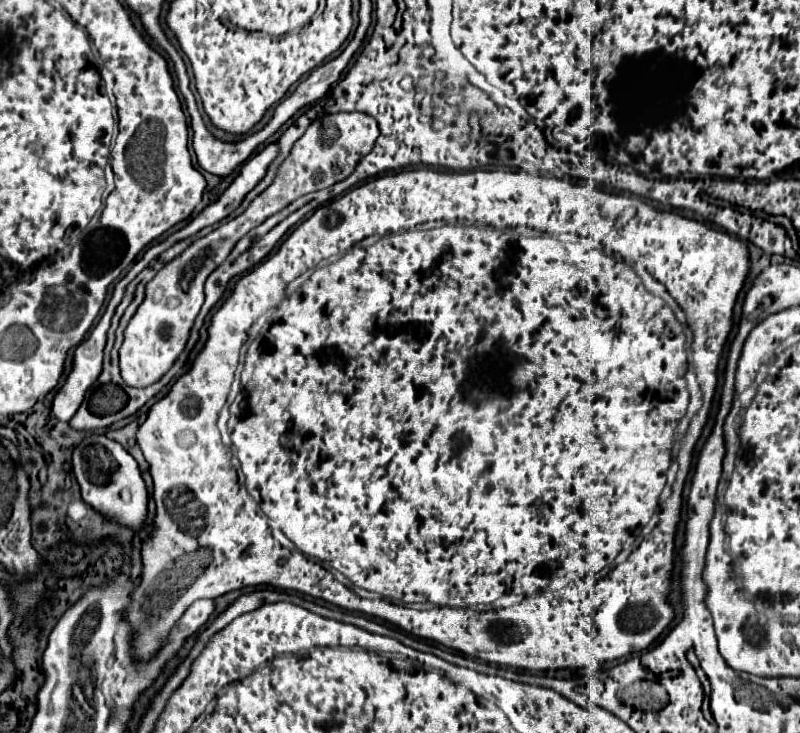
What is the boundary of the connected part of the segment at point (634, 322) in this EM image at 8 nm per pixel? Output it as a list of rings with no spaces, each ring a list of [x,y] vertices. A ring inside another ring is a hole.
[[[418,169],[418,171],[402,171],[402,173],[396,173],[396,175],[384,175],[384,177],[378,177],[378,179],[372,179],[372,181],[368,181],[368,183],[362,183],[362,185],[358,185],[358,187],[356,187],[356,189],[350,189],[350,191],[348,191],[348,193],[344,193],[344,195],[342,195],[342,197],[340,197],[340,199],[332,199],[332,201],[330,201],[330,203],[324,203],[324,205],[322,205],[322,207],[318,207],[318,209],[316,209],[316,211],[314,211],[314,213],[312,213],[312,215],[310,215],[310,217],[308,217],[308,219],[306,219],[306,221],[304,221],[304,223],[302,223],[302,225],[298,225],[298,227],[296,227],[296,229],[294,229],[294,231],[292,231],[292,233],[290,233],[290,235],[288,235],[288,237],[286,237],[286,241],[284,241],[284,243],[282,243],[282,245],[280,245],[280,249],[278,249],[278,251],[276,251],[276,253],[274,253],[274,255],[270,255],[270,257],[268,257],[268,259],[264,259],[264,261],[262,261],[262,263],[260,263],[260,265],[258,265],[258,267],[254,267],[254,269],[252,269],[252,271],[250,271],[250,273],[248,273],[248,275],[244,275],[244,277],[242,277],[242,279],[240,279],[240,281],[238,281],[238,283],[236,283],[236,287],[234,287],[234,291],[232,291],[232,295],[230,295],[230,297],[228,297],[228,299],[226,299],[226,303],[224,303],[224,305],[222,305],[222,307],[220,307],[220,309],[218,309],[218,311],[216,311],[216,315],[214,315],[214,317],[212,317],[212,325],[210,325],[210,329],[208,329],[208,341],[206,341],[206,347],[204,347],[204,349],[202,349],[202,351],[200,351],[200,355],[198,355],[198,357],[196,357],[196,361],[194,361],[194,365],[192,365],[192,369],[190,369],[190,371],[188,371],[188,373],[186,373],[186,375],[182,375],[182,377],[180,377],[180,379],[178,379],[178,381],[176,381],[176,383],[174,383],[174,385],[172,385],[172,389],[170,389],[170,393],[168,393],[168,395],[166,395],[166,397],[164,397],[164,399],[160,399],[160,401],[156,401],[156,403],[154,403],[154,405],[152,405],[152,409],[150,409],[150,413],[148,413],[148,417],[146,417],[146,421],[144,421],[144,423],[142,423],[142,427],[140,427],[140,429],[138,429],[138,445],[140,445],[140,449],[142,449],[142,453],[144,453],[144,451],[146,451],[146,461],[148,461],[148,465],[150,465],[150,475],[152,475],[152,479],[154,479],[154,501],[156,501],[156,517],[154,517],[154,535],[152,535],[152,539],[148,539],[148,541],[146,541],[146,543],[144,543],[144,545],[142,545],[142,563],[144,563],[144,577],[142,577],[142,583],[140,583],[140,585],[138,585],[138,587],[136,587],[136,591],[134,591],[134,595],[132,595],[132,605],[130,605],[130,607],[128,607],[128,611],[126,611],[126,617],[128,617],[128,621],[130,621],[130,623],[132,623],[132,631],[134,631],[134,645],[136,645],[136,655],[138,655],[138,657],[140,657],[140,659],[148,659],[148,657],[150,657],[150,655],[152,655],[152,653],[154,653],[154,651],[156,651],[156,649],[158,649],[158,647],[160,647],[160,645],[162,645],[162,643],[164,643],[164,639],[166,639],[166,635],[168,635],[168,631],[170,631],[170,629],[172,629],[172,627],[174,627],[174,623],[176,623],[176,619],[180,619],[180,615],[182,615],[182,613],[184,613],[184,607],[188,607],[188,605],[190,605],[190,603],[194,603],[194,601],[196,601],[196,599],[214,599],[214,597],[220,597],[220,595],[224,595],[224,593],[228,593],[228,591],[232,591],[232,589],[240,589],[240,587],[254,587],[254,585],[272,585],[272,587],[280,587],[280,589],[292,589],[292,591],[300,591],[300,593],[306,593],[306,595],[312,595],[312,597],[318,597],[318,599],[324,599],[324,601],[328,601],[328,603],[334,603],[334,605],[338,605],[338,607],[344,607],[344,609],[348,609],[348,611],[358,611],[358,613],[366,613],[366,615],[374,615],[374,617],[380,617],[380,619],[384,619],[384,621],[388,621],[388,623],[392,623],[392,625],[396,625],[396,627],[400,627],[400,629],[404,629],[404,631],[406,631],[406,633],[410,633],[410,635],[416,635],[416,637],[424,637],[424,639],[432,639],[432,641],[436,641],[436,643],[440,643],[440,645],[444,645],[444,647],[450,647],[450,649],[454,649],[454,651],[462,651],[462,653],[464,653],[464,655],[470,655],[470,657],[476,657],[476,659],[482,659],[482,661],[486,661],[486,663],[496,663],[496,665],[506,665],[506,667],[512,667],[512,668],[516,668],[516,669],[523,669],[523,670],[526,670],[526,671],[530,671],[530,672],[532,672],[532,673],[545,673],[545,672],[547,672],[547,671],[549,671],[549,670],[552,670],[552,671],[555,671],[555,670],[559,670],[559,669],[580,669],[580,668],[584,668],[584,667],[588,667],[588,668],[589,668],[589,669],[590,669],[590,670],[594,670],[594,669],[591,669],[591,668],[590,668],[590,667],[595,667],[595,666],[596,666],[596,668],[597,668],[597,667],[598,667],[598,662],[606,662],[606,661],[614,661],[614,660],[615,660],[615,659],[620,659],[620,657],[626,657],[626,655],[630,655],[630,653],[636,653],[636,651],[642,651],[642,649],[646,649],[646,647],[650,647],[650,645],[652,645],[652,641],[654,641],[654,639],[656,639],[656,637],[658,637],[658,635],[660,635],[660,633],[662,633],[662,631],[664,631],[664,629],[666,629],[666,627],[668,627],[668,625],[670,625],[670,621],[672,621],[672,617],[674,617],[674,611],[672,611],[672,607],[670,607],[670,605],[668,605],[668,603],[666,603],[666,595],[668,595],[668,591],[670,591],[670,573],[672,573],[672,561],[674,561],[674,531],[676,531],[676,525],[678,525],[678,521],[680,521],[680,507],[682,507],[682,489],[684,489],[684,484],[685,484],[685,481],[686,481],[686,478],[687,478],[687,475],[688,475],[688,473],[689,473],[689,471],[690,471],[690,468],[691,468],[691,463],[692,463],[692,451],[694,451],[694,445],[696,445],[696,439],[698,439],[698,437],[700,437],[700,435],[701,435],[701,433],[702,433],[702,430],[703,430],[703,428],[704,428],[704,426],[705,426],[705,424],[706,424],[706,422],[707,422],[707,419],[708,419],[708,416],[709,416],[709,413],[710,413],[710,408],[711,408],[711,405],[712,405],[712,397],[714,397],[714,389],[716,389],[716,367],[718,367],[718,359],[720,359],[720,351],[722,351],[722,347],[724,347],[724,341],[726,341],[726,337],[728,337],[728,333],[730,333],[730,327],[732,327],[732,309],[734,309],[734,303],[736,303],[736,297],[738,297],[738,293],[740,293],[740,289],[742,289],[742,285],[744,285],[744,279],[746,279],[746,273],[748,273],[748,267],[750,267],[750,261],[748,261],[748,249],[746,249],[746,243],[744,243],[744,241],[740,241],[740,239],[736,239],[736,237],[732,237],[732,235],[731,235],[731,234],[729,234],[729,233],[727,233],[727,232],[725,232],[725,231],[722,231],[722,230],[717,230],[717,229],[714,229],[714,228],[712,228],[712,227],[711,227],[711,226],[710,226],[710,224],[707,224],[707,223],[703,223],[703,222],[700,222],[700,221],[696,221],[696,219],[689,219],[689,218],[686,218],[686,217],[683,217],[683,216],[682,216],[682,215],[679,215],[679,214],[677,214],[677,213],[676,213],[676,212],[674,212],[674,211],[661,211],[661,210],[659,210],[659,209],[657,209],[657,208],[655,208],[655,207],[654,207],[654,206],[653,206],[653,205],[651,205],[651,204],[650,204],[650,203],[649,203],[649,202],[646,202],[646,201],[644,201],[644,199],[643,199],[643,200],[642,200],[642,198],[640,198],[640,197],[639,197],[639,199],[636,199],[636,196],[634,196],[634,195],[631,195],[631,197],[630,197],[630,196],[629,196],[629,195],[627,195],[627,196],[626,196],[626,194],[616,194],[616,195],[610,195],[610,193],[602,193],[602,191],[598,191],[598,189],[596,189],[596,187],[591,187],[591,186],[590,186],[590,185],[588,185],[588,183],[586,183],[586,182],[585,182],[585,181],[570,181],[570,179],[548,179],[548,177],[540,177],[540,175],[528,175],[528,173],[508,173],[508,171],[480,171],[480,169],[478,169],[478,171],[466,171],[466,173],[442,173],[442,171],[432,171],[432,169]],[[464,223],[466,223],[466,225],[468,225],[468,223],[472,223],[472,225],[474,225],[474,223],[488,223],[488,227],[472,227],[472,225],[468,225],[468,227],[464,227]],[[309,269],[314,269],[314,273],[312,273],[312,277],[310,277],[310,279],[308,279],[308,281],[306,281],[306,283],[304,283],[304,285],[302,285],[302,287],[300,287],[300,289],[298,289],[298,291],[296,291],[296,293],[294,293],[294,295],[290,295],[290,297],[288,297],[288,299],[284,299],[284,297],[286,297],[286,287],[288,287],[288,283],[290,283],[290,281],[294,281],[294,279],[295,279],[295,278],[296,278],[296,277],[298,277],[298,276],[299,276],[299,275],[302,275],[302,273],[306,273],[306,271],[308,271],[308,270],[309,270]],[[672,310],[674,310],[674,312],[675,312],[675,314],[677,314],[677,318],[678,318],[678,320],[679,320],[679,321],[680,321],[680,323],[681,323],[681,325],[682,325],[682,327],[683,327],[683,331],[684,331],[684,333],[685,333],[685,336],[686,336],[686,348],[687,348],[687,350],[689,350],[689,349],[690,349],[690,351],[692,351],[692,356],[691,356],[691,360],[688,360],[688,361],[686,361],[686,351],[684,351],[684,333],[682,333],[682,327],[680,327],[680,323],[678,323],[678,321],[676,321],[676,317],[674,317],[674,313],[672,313]],[[250,327],[251,327],[251,328],[263,328],[263,327],[264,327],[264,329],[262,329],[262,333],[260,333],[260,337],[256,337],[256,339],[254,339],[254,341],[252,341],[252,343],[250,343],[250,349],[248,349],[248,347],[249,347],[249,343],[248,343],[248,342],[247,342],[247,343],[246,343],[246,339],[248,339],[248,331],[250,331]],[[228,393],[229,393],[229,395],[238,395],[238,397],[236,397],[236,401],[234,401],[234,403],[232,403],[232,405],[230,405],[230,412],[229,412],[229,405],[228,405],[228,404],[226,404],[226,399],[228,399]],[[680,417],[683,417],[683,418],[682,418],[682,419],[681,419],[681,421],[679,421],[679,424],[678,424],[678,426],[677,426],[677,430],[676,430],[676,435],[675,435],[675,439],[676,439],[676,440],[679,440],[679,443],[680,443],[680,451],[679,451],[679,453],[678,453],[678,456],[677,456],[677,454],[671,454],[671,458],[672,458],[672,462],[671,462],[671,465],[670,465],[670,451],[672,451],[672,439],[674,439],[674,429],[676,429],[676,423],[678,423],[678,419],[680,419]],[[230,437],[232,437],[232,449],[234,449],[234,455],[236,455],[236,457],[238,457],[238,459],[240,459],[240,463],[239,463],[239,461],[238,461],[238,459],[232,459],[232,449],[230,449],[230,447],[226,447],[226,445],[224,445],[224,443],[225,443],[225,444],[228,444],[228,443],[229,443],[229,442],[230,442]],[[230,459],[232,459],[232,461],[231,461],[231,463],[232,463],[232,464],[240,464],[240,467],[242,467],[242,473],[244,473],[244,475],[246,475],[246,485],[248,485],[248,489],[250,489],[250,493],[252,493],[252,495],[254,495],[254,497],[256,497],[256,499],[258,499],[258,497],[260,497],[260,507],[262,507],[262,509],[260,509],[260,507],[258,507],[258,505],[257,505],[257,504],[256,504],[256,502],[255,502],[255,501],[254,501],[254,499],[253,499],[253,498],[252,498],[252,497],[251,497],[251,496],[250,496],[250,495],[249,495],[249,494],[248,494],[248,492],[247,492],[247,490],[246,490],[246,488],[245,488],[245,486],[244,486],[244,482],[242,482],[242,483],[241,483],[241,485],[240,485],[240,483],[238,483],[238,475],[236,475],[236,469],[234,469],[234,467],[232,467],[232,465],[230,465]],[[658,495],[660,495],[660,498],[659,498],[659,499],[660,499],[660,502],[664,502],[664,501],[665,501],[665,502],[664,502],[664,503],[663,503],[663,504],[661,504],[661,505],[660,505],[660,513],[659,513],[659,518],[658,518],[658,514],[657,514],[657,512],[656,512],[656,513],[655,513],[655,514],[654,514],[654,515],[653,515],[653,516],[652,516],[652,513],[654,513],[654,511],[656,511],[656,507],[658,507]],[[636,527],[643,527],[643,536],[644,536],[644,537],[645,537],[645,536],[646,536],[646,539],[644,539],[644,541],[642,541],[642,543],[640,543],[640,545],[638,545],[638,547],[636,547],[636,549],[634,549],[634,551],[632,551],[632,555],[630,555],[630,557],[628,557],[628,556],[629,556],[629,554],[630,554],[630,552],[631,552],[631,550],[630,550],[630,551],[627,551],[627,550],[625,550],[625,551],[622,551],[622,549],[626,549],[626,547],[630,547],[630,545],[632,545],[632,541],[634,541],[634,537],[636,537]],[[311,557],[318,557],[318,559],[320,559],[320,561],[324,561],[324,563],[328,563],[328,565],[332,565],[332,567],[334,567],[334,569],[336,569],[336,570],[332,570],[332,571],[331,571],[331,572],[332,572],[332,573],[330,573],[330,571],[328,571],[328,569],[324,569],[324,564],[323,564],[323,563],[321,563],[321,562],[320,562],[320,561],[318,561],[318,560],[316,560],[316,559],[314,559],[314,558],[311,558]]]

